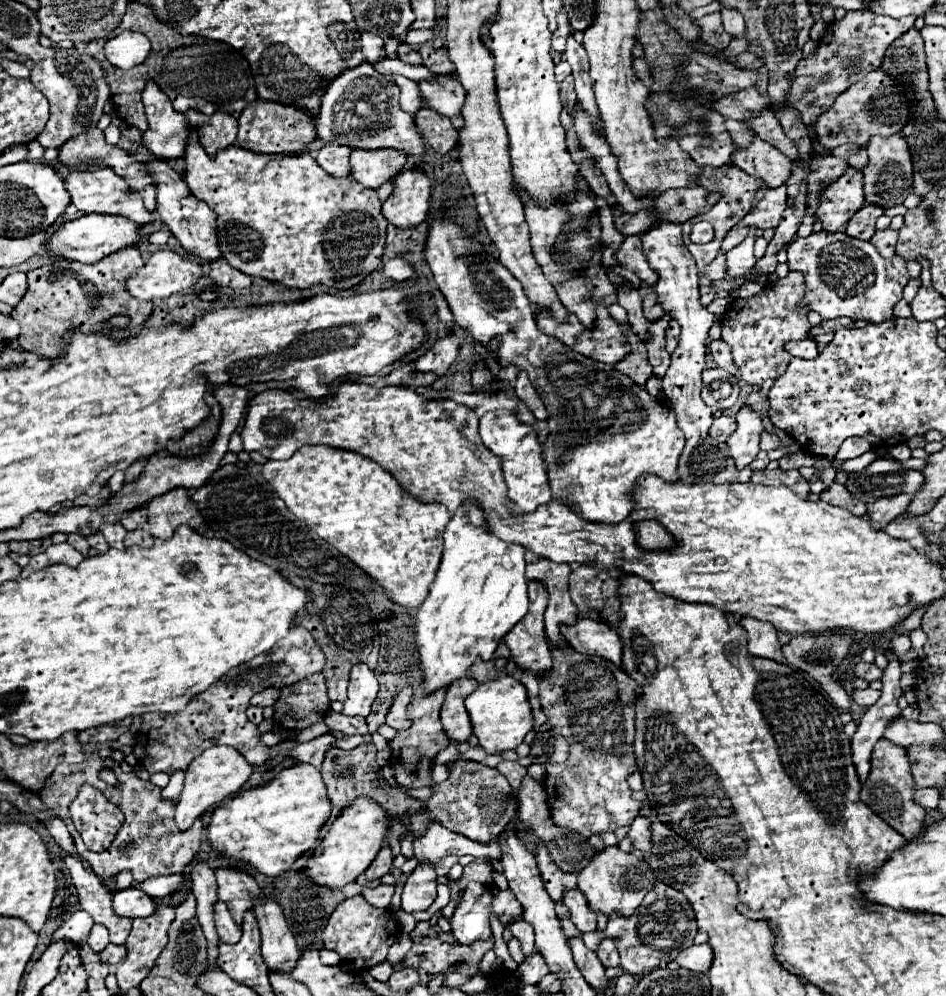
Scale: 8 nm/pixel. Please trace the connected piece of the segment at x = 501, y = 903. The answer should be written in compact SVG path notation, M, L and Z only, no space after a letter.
M509 889L499 891L493 897L493 915L503 923L503 927L509 927L517 917L521 917L521 903L517 903Z

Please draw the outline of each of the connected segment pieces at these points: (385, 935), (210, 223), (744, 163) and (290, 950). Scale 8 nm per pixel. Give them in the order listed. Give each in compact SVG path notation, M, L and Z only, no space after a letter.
M355 895L351 899L345 899L329 917L329 923L323 931L323 943L325 949L333 949L339 953L339 957L359 969L371 969L377 963L383 963L387 957L387 951L393 943L397 943L401 937L401 929L393 915L389 915L387 909L379 909L369 905L361 895Z
M151 159L147 161L147 169L149 169L149 175L157 179L157 215L177 237L181 247L187 253L201 257L203 261L209 261L209 263L219 259L221 249L217 241L217 215L209 209L207 203L199 201L197 197L193 197L193 193L189 193L189 187L183 181L183 177L177 171L173 171L167 161Z
M755 137L753 145L749 145L747 149L737 151L733 155L733 161L745 173L763 179L771 189L785 185L793 169L793 163L785 155L781 155L779 149L773 149L773 145L761 141L761 137Z
M265 899L255 907L255 917L259 921L263 939L261 951L269 971L281 971L291 975L301 951L287 927L281 907L275 901Z

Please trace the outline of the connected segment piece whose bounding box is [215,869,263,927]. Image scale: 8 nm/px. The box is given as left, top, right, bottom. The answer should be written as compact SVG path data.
M217 869L215 875L219 885L219 899L227 905L229 913L241 927L245 913L253 911L255 903L263 899L263 891L251 875L235 869Z

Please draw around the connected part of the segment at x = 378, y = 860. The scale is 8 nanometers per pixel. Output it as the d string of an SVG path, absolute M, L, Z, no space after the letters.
M383 847L383 849L379 851L379 855L375 857L375 861L369 865L369 869L365 871L363 879L365 879L365 881L381 879L385 873L389 873L389 869L391 869L391 863L393 863L391 849L389 849L389 847Z

